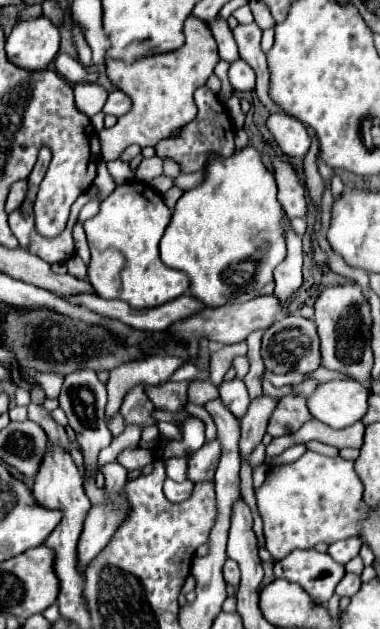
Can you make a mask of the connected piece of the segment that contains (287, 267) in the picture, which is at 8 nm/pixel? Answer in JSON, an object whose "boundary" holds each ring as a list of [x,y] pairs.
{"boundary":[[[285,221],[285,231],[287,231],[287,259],[273,273],[275,282],[274,294],[281,301],[287,301],[289,295],[293,291],[297,291],[301,281],[303,281],[303,277],[301,277],[301,265],[303,265],[301,237],[297,237],[293,233],[289,221]]]}

